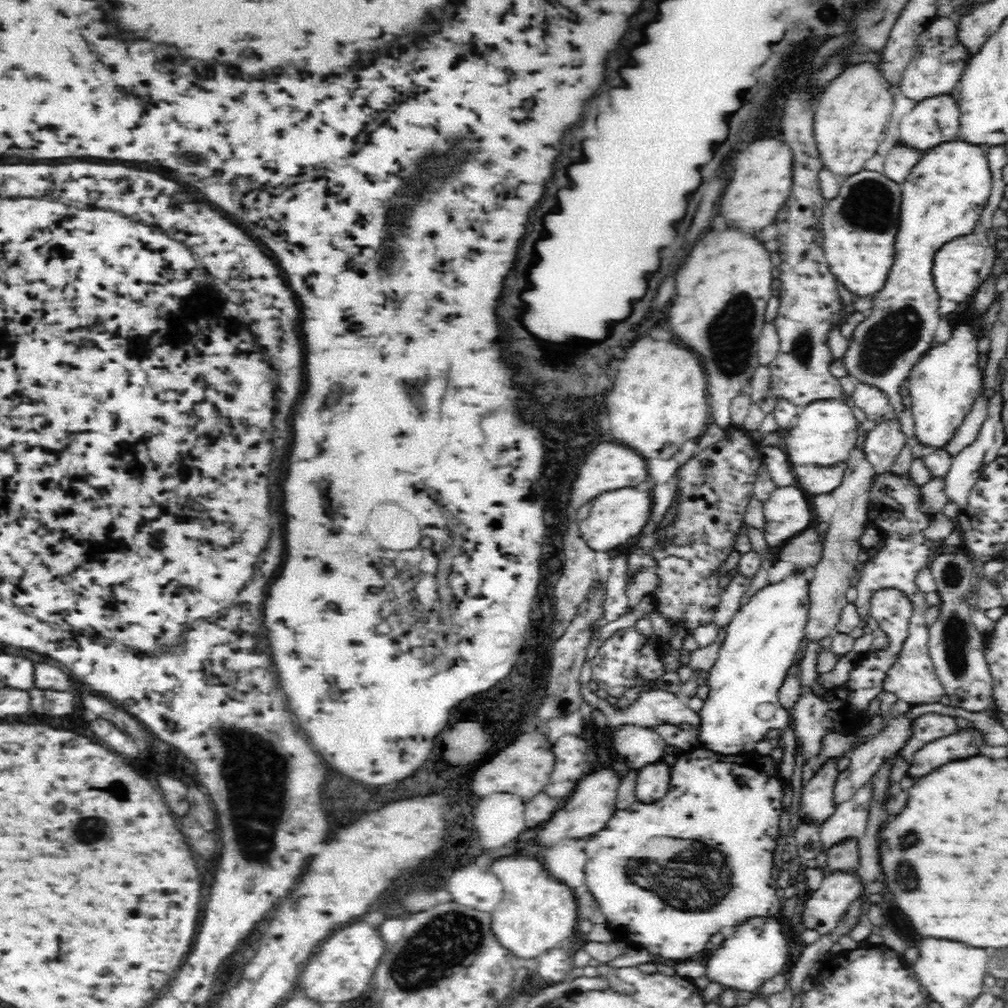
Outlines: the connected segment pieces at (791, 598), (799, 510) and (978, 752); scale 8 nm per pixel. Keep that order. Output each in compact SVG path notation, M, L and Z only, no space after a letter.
M794 569L784 580L780 580L780 582L776 582L776 584L768 584L765 587L761 588L754 594L748 603L742 605L738 612L734 614L734 620L728 624L728 628L726 628L726 636L725 640L722 642L719 652L718 661L714 664L714 669L711 671L711 676L706 681L709 686L708 698L704 700L705 708L698 712L699 716L702 718L702 734L698 734L698 740L701 746L711 748L714 752L720 752L721 755L738 755L741 752L748 752L755 750L755 744L766 738L766 733L768 730L772 730L772 728L776 728L776 730L782 730L782 737L784 741L783 747L783 756L781 760L781 764L778 765L780 777L782 779L789 780L792 774L794 773L794 765L795 765L795 734L790 726L790 718L788 712L782 707L779 703L779 692L780 688L784 686L784 681L788 679L789 673L791 672L793 666L796 662L796 655L798 650L800 650L800 644L802 644L802 640L804 640L805 628L807 625L809 608L810 608L810 587L811 587L811 575L812 571Z
M798 486L777 487L772 496L763 502L765 516L764 538L770 546L783 547L792 537L808 529L814 523L810 499Z
M970 724L967 728L944 738L937 738L917 750L914 754L914 764L908 768L908 774L926 776L948 762L982 756L984 746L986 746L984 732Z

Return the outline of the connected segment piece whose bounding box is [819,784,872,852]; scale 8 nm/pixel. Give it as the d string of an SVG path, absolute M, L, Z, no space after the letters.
M868 784L850 800L839 804L834 814L819 826L819 839L824 852L840 842L858 839L866 832L871 798L872 784Z

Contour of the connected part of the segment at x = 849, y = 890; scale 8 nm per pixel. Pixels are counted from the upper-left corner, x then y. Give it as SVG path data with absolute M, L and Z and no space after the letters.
M827 872L821 885L815 891L810 891L804 902L804 908L800 912L800 924L805 929L815 930L820 935L830 934L841 919L842 914L847 911L850 903L853 903L863 890L859 883L857 874L846 874L845 872Z

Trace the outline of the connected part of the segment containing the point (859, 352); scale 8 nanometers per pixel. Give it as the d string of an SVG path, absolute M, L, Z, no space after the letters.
M959 139L942 142L927 150L900 189L902 216L896 232L894 264L888 280L875 294L872 312L856 326L842 357L847 376L882 392L890 410L897 414L907 406L903 392L908 379L916 364L935 346L936 328L942 322L941 298L932 272L936 253L944 245L974 233L990 198L992 176L987 151Z

